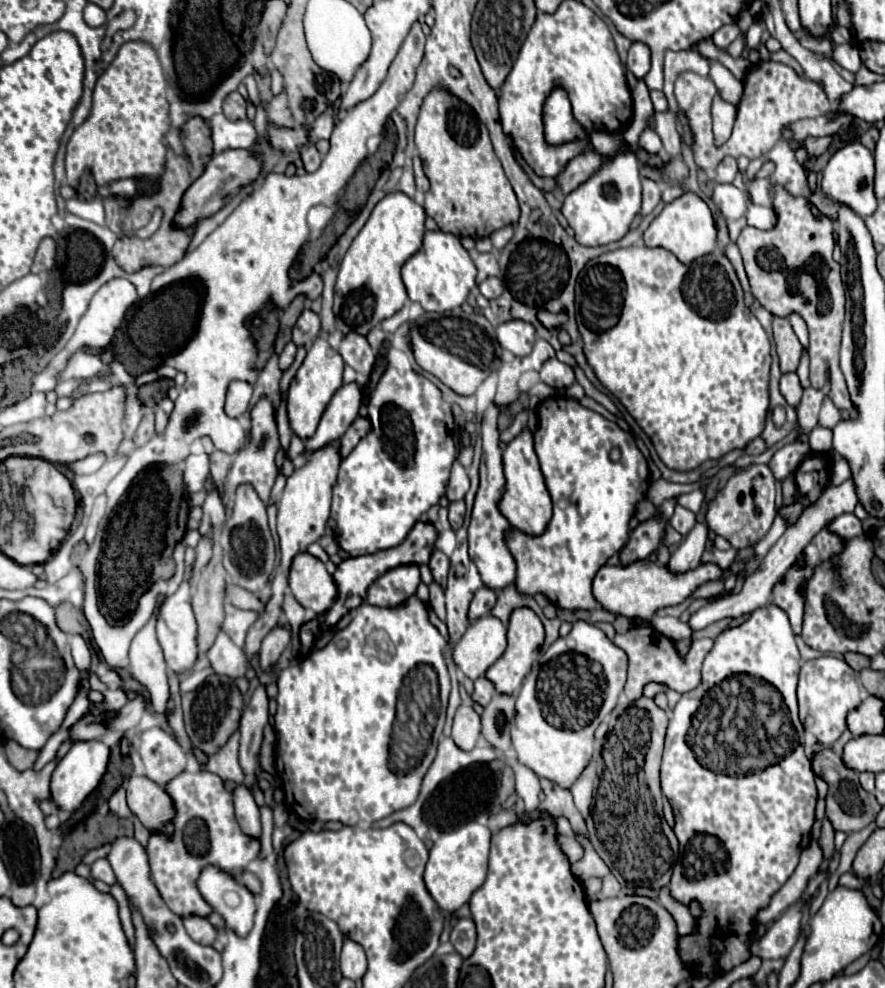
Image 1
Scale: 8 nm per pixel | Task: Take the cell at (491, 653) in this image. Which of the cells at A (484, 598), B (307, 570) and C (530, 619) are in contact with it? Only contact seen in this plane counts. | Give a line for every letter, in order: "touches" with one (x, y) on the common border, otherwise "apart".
A: touches (480, 617)
B: apart
C: touches (504, 650)

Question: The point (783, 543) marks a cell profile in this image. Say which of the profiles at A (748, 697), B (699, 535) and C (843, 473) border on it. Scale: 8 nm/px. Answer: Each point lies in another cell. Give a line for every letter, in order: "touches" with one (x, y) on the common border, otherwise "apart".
A: touches (760, 607)
B: apart
C: touches (841, 483)

